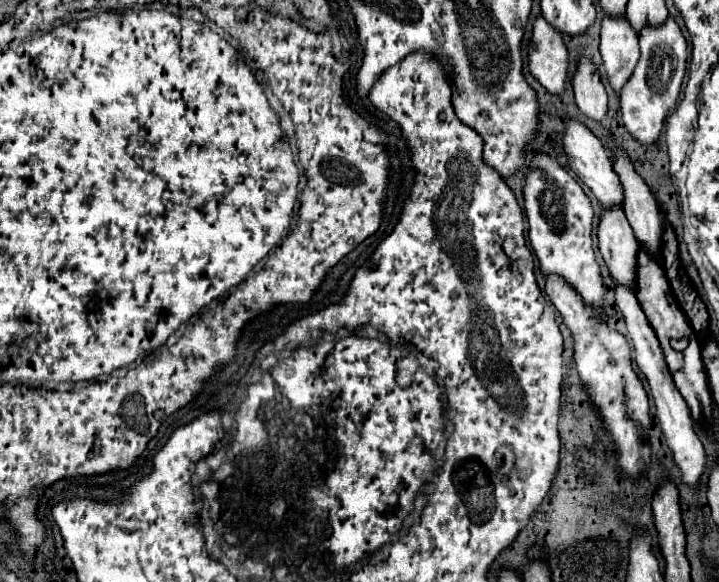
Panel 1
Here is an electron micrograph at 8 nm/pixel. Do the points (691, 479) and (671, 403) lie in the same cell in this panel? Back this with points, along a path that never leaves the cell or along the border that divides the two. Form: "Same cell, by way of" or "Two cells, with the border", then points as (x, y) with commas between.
Same cell, by way of (693, 470)

